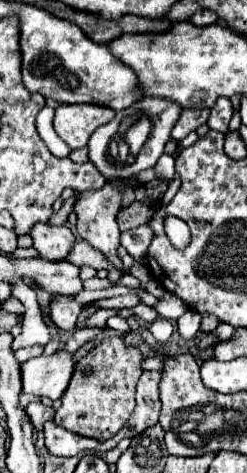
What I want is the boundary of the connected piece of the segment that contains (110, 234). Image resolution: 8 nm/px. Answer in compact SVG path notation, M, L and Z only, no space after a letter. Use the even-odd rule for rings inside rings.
M107 182L101 190L79 194L75 202L79 236L103 254L107 254L107 258L119 270L123 270L117 256L117 248L121 246L117 228L117 212L121 210L121 200L123 192Z

